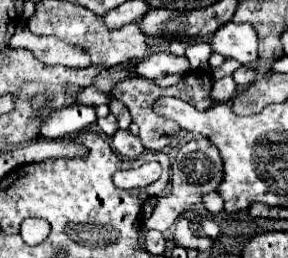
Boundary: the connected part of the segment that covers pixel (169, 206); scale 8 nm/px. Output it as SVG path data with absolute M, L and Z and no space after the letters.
M207 138L189 140L187 144L183 144L177 150L175 160L173 160L173 168L171 168L173 192L171 192L171 196L159 198L159 204L155 206L151 218L145 220L145 228L147 230L159 230L159 232L169 230L175 224L175 220L177 220L177 216L181 212L185 212L185 210L201 204L201 198L207 192L217 190L217 186L219 186L221 180L223 180L223 164L221 164L221 158L219 158L219 150Z

